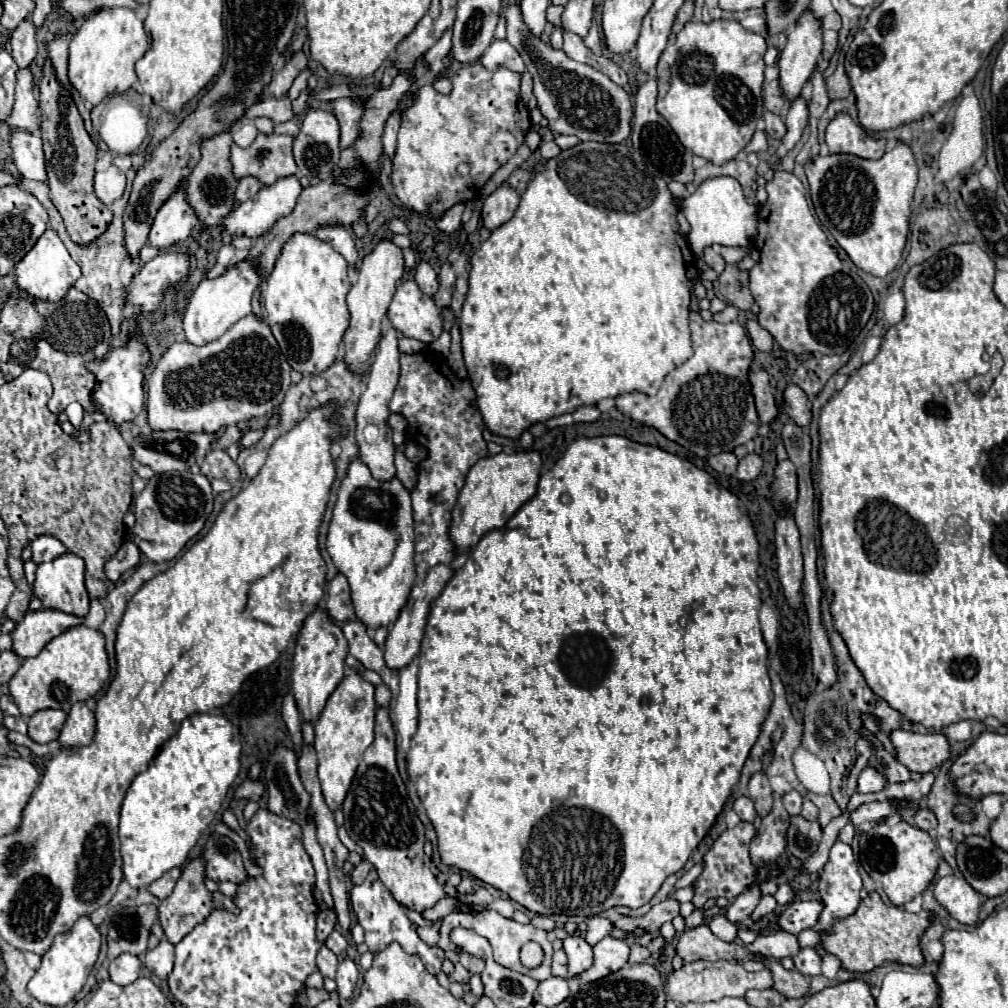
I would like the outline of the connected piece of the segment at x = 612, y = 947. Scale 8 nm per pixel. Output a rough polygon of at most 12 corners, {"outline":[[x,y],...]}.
{"outline":[[606,936],[594,946],[594,964],[574,976],[596,982],[628,962],[630,946]]}

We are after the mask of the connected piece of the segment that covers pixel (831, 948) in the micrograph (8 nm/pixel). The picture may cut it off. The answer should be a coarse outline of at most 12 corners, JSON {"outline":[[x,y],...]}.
{"outline":[[878,892],[820,932],[852,972],[922,966],[930,912],[886,906]]}

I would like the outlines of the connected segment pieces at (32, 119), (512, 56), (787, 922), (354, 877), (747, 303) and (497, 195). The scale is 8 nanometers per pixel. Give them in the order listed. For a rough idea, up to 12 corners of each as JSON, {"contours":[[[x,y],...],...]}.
{"contours":[[[30,68],[16,72],[16,104],[4,122],[36,132],[40,126]],[[508,40],[488,46],[480,62],[488,70],[500,66],[524,70],[520,54]],[[794,900],[776,916],[778,930],[798,936],[816,924],[822,902]],[[362,860],[350,874],[352,884],[362,884],[370,864]],[[728,264],[718,290],[732,306],[750,310],[748,272]],[[500,186],[484,198],[482,226],[496,230],[508,222],[520,196]]]}

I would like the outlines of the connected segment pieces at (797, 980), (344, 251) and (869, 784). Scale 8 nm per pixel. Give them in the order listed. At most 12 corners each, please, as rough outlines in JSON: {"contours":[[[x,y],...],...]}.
{"contours":[[[744,952],[772,972],[772,988],[786,998],[802,998],[808,978],[778,960]],[[348,228],[316,230],[356,270],[358,252]],[[864,768],[858,792],[880,792],[886,778],[876,768]]]}

